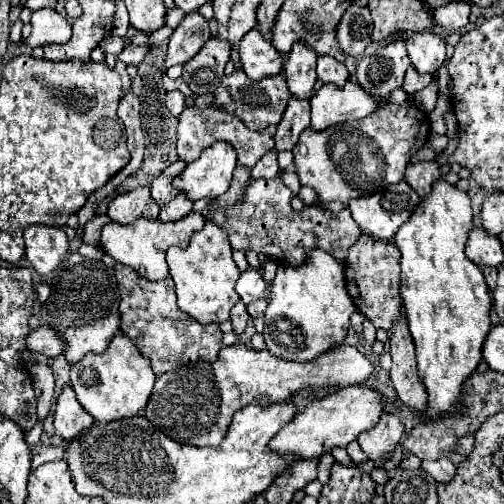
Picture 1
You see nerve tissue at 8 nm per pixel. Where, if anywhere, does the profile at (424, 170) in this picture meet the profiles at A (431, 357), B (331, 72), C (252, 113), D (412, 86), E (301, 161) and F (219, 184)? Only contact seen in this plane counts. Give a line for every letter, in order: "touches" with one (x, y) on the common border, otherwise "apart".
A: touches (437, 181)
B: apart
C: apart
D: apart
E: touches (404, 170)
F: apart

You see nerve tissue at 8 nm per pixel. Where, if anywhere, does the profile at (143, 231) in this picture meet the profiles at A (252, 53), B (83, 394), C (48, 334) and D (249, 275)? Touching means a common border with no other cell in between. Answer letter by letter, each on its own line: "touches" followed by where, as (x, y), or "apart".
A: apart
B: apart
C: apart
D: apart

